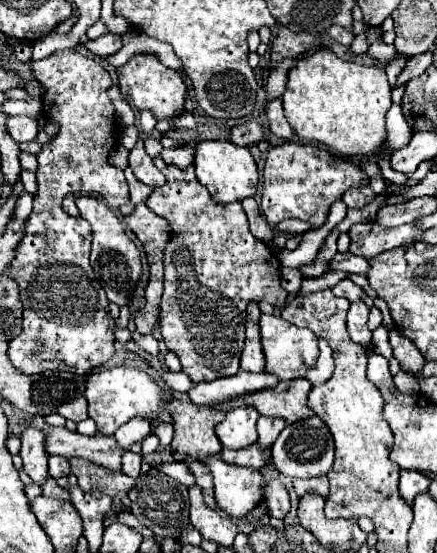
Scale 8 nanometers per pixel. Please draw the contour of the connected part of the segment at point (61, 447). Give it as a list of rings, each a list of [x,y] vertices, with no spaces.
[[[29,416],[27,422],[45,434],[45,450],[49,454],[61,454],[65,458],[79,456],[111,472],[121,472],[123,448],[119,448],[113,436],[83,436],[69,432],[65,426],[51,426],[43,416]]]

